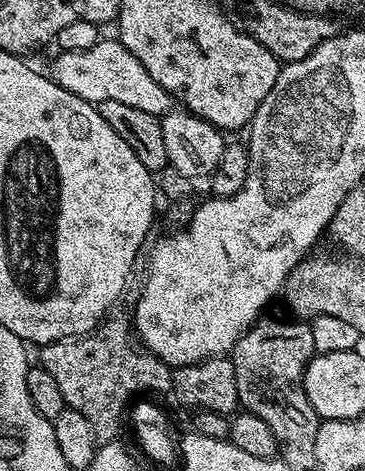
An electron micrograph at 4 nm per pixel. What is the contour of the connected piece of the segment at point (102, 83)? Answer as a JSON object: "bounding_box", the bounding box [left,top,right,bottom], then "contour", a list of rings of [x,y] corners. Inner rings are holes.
{"bounding_box":[49,37,173,117],"contour":[[[103,37],[97,45],[93,45],[93,49],[85,49],[81,53],[59,51],[56,56],[51,63],[51,71],[49,70],[50,78],[54,79],[57,85],[61,85],[61,89],[69,89],[69,93],[85,101],[96,105],[101,101],[121,101],[124,105],[133,105],[133,109],[141,109],[145,113],[153,113],[160,117],[172,110],[173,96],[161,89],[161,85],[157,85],[153,77],[149,77],[149,69],[145,69],[145,65],[141,65],[141,61],[137,61],[137,57],[133,57],[133,53],[129,53],[129,49],[125,49],[125,45],[120,43],[118,38]]]}

